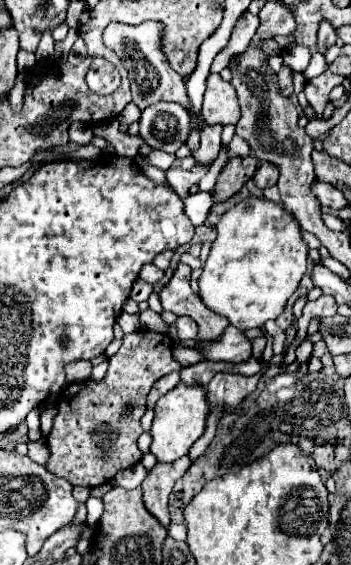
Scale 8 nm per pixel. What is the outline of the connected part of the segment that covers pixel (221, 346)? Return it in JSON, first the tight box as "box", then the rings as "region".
{"box":[197,326,251,362],"region":[[[229,326],[215,344],[197,344],[207,360],[245,362],[251,358],[251,340],[235,326]]]}

